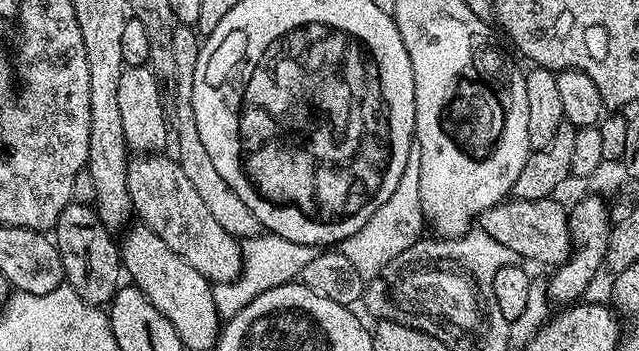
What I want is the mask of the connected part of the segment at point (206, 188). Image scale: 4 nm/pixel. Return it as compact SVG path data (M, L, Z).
M175 27L172 38L172 54L176 58L176 74L173 83L178 84L178 102L174 106L174 116L178 121L175 124L173 121L172 128L173 131L174 128L178 131L176 159L180 170L184 170L184 175L196 190L196 194L200 194L204 206L208 206L212 218L216 218L216 222L220 222L220 226L224 226L224 230L228 230L228 234L243 241L259 235L263 231L263 226L256 218L256 214L252 214L252 210L248 210L244 198L240 198L240 194L236 194L236 190L232 190L232 186L228 186L228 182L224 182L224 178L220 178L220 173L217 172L208 150L204 150L204 142L200 142L200 130L196 130L196 118L192 110L192 78L196 74L196 58L199 47L200 40L193 27Z

